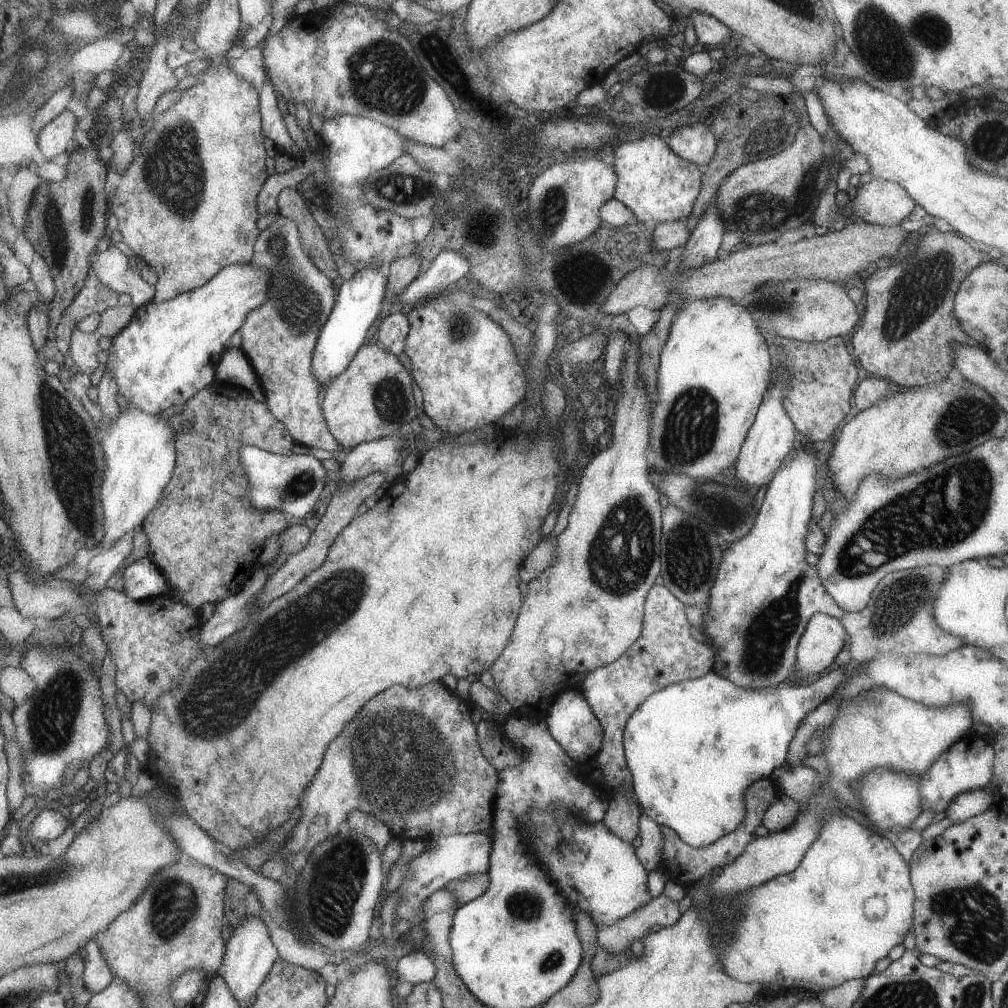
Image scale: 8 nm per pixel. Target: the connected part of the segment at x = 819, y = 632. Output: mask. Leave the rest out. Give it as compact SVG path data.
M825 613L810 617L795 647L795 669L789 682L798 686L808 675L819 674L833 662L845 644L845 630L840 619Z

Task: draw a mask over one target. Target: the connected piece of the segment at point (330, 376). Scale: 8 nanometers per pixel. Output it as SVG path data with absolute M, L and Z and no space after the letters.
M380 267L356 269L347 280L339 281L338 302L322 326L314 346L311 370L319 386L333 381L350 364L359 346L366 343L365 334L371 323L379 316L386 295L387 277Z

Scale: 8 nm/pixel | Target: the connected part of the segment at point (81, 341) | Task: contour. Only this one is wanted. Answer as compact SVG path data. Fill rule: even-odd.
M75 331L71 341L71 357L73 363L79 368L79 373L93 374L99 366L99 360L97 360L97 352L101 351L99 347L99 338L101 334L85 333L81 331Z

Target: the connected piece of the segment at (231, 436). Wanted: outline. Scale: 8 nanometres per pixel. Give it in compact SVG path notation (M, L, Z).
M215 380L185 401L181 410L171 415L167 422L174 432L177 460L158 505L143 518L141 526L148 540L149 560L158 566L171 591L181 592L179 602L198 610L205 602L221 602L244 588L247 578L257 566L263 542L289 525L288 517L279 510L255 510L247 504L247 474L243 474L243 466L239 464L239 449L252 446L285 456L291 453L295 442L286 425L270 413L263 400L255 399L240 387Z

